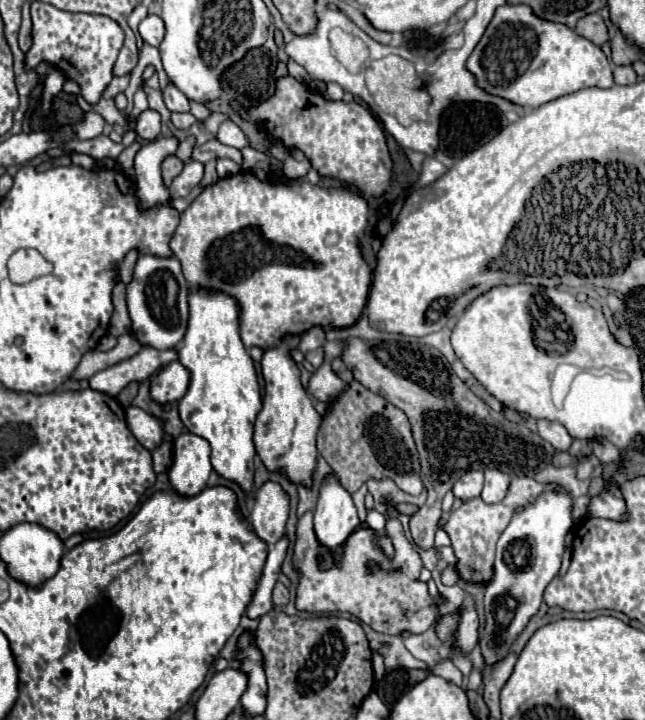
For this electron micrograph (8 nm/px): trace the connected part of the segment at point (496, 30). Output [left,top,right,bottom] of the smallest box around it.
[467,3,613,107]

